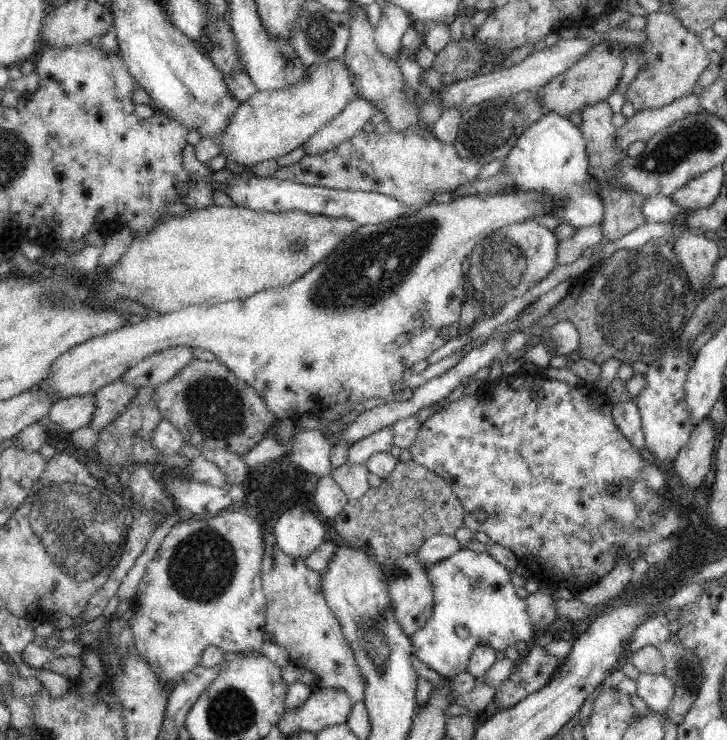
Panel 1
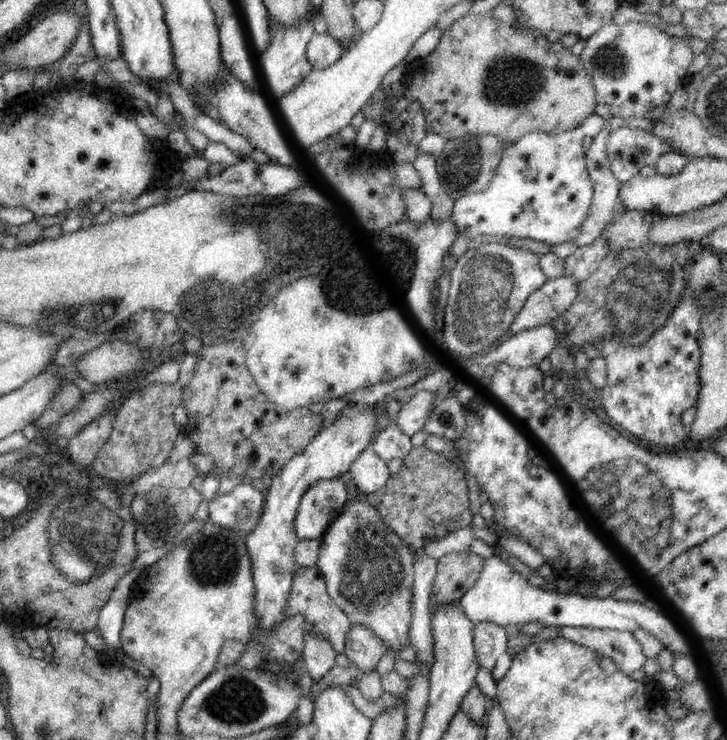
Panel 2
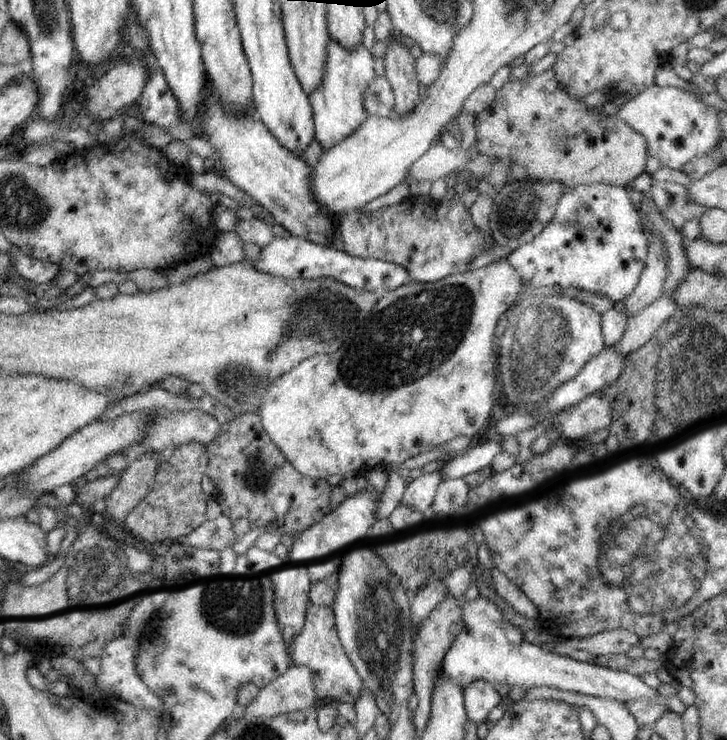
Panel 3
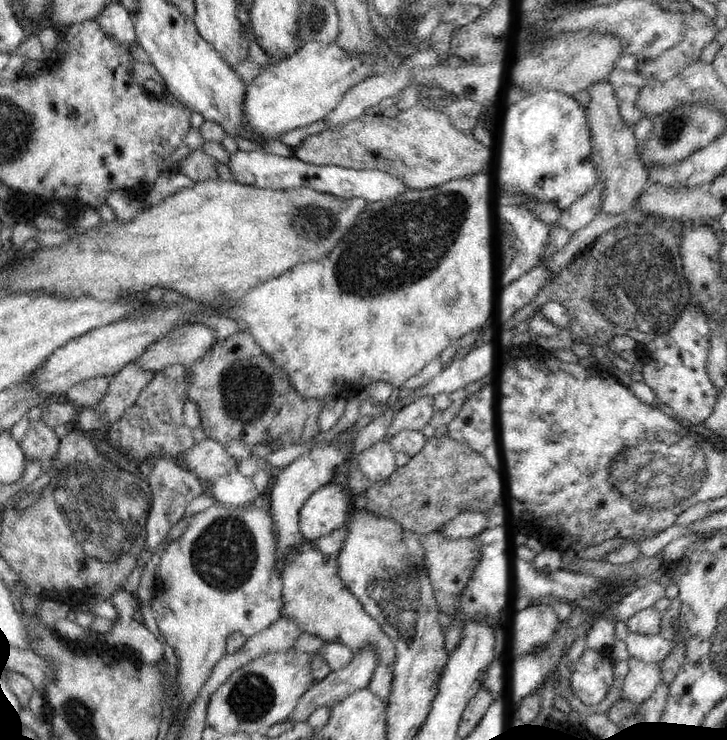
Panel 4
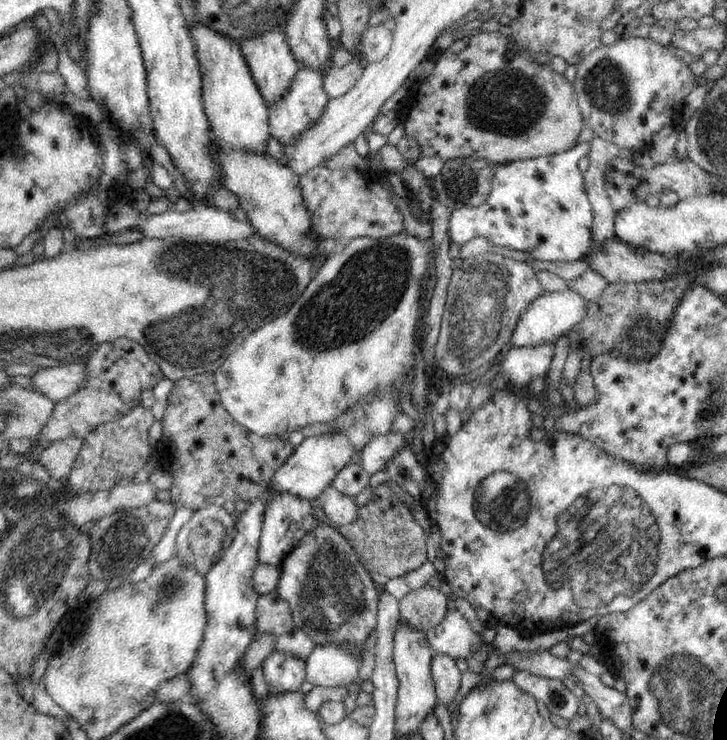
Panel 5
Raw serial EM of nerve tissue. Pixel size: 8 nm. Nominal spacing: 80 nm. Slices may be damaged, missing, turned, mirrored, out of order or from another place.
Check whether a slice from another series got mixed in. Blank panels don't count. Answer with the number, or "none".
none

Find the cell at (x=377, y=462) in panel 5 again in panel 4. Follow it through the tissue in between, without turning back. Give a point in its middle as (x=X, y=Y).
(x=415, y=416)

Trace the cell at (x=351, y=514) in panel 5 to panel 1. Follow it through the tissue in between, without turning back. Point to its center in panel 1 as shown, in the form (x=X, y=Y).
(x=352, y=478)

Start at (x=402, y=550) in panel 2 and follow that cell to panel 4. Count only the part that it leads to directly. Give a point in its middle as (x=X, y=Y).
(x=382, y=561)

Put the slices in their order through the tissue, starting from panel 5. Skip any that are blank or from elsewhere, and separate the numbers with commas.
5, 2, 3, 4, 1

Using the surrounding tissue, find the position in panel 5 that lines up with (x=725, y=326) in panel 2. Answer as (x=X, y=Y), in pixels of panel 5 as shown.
(x=722, y=368)

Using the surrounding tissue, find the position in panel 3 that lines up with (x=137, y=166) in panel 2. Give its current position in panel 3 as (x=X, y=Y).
(x=173, y=233)

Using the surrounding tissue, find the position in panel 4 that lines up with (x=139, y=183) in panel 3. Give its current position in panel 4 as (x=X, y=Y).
(x=103, y=102)

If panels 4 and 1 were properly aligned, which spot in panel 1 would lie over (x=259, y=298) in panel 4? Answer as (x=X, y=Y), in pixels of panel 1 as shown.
(x=225, y=322)

